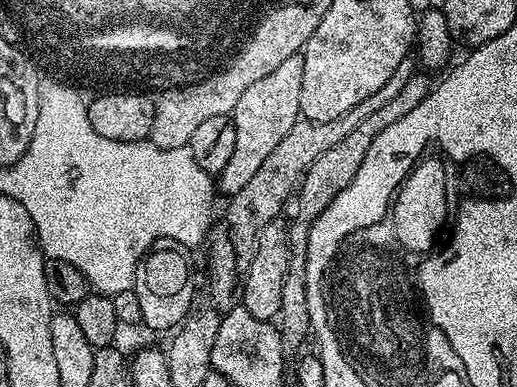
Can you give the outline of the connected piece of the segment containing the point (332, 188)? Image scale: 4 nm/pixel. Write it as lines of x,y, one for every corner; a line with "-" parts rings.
418,72
410,80
406,80
402,92
398,92
398,96
394,96
394,100
389,100
382,109
374,112
374,116
362,120
362,124
358,124
358,128
351,130
339,144
334,144
334,148
322,152
322,156
318,156
318,160
314,160
314,164
310,164
310,168
300,179
298,197
295,199
295,202
297,201
296,219
288,222
290,264
286,268
286,281
282,284
282,308
278,319
278,329
285,355
299,355
304,337
309,337
312,329
306,294
306,248
314,220
330,205
334,196
338,196
338,192
342,192
342,188
346,188
350,184
350,180
354,180
362,160
366,160
366,152
370,152
370,144
374,144
374,136
378,136
378,132
382,132
382,128
390,128
390,124
394,124
394,120
402,120
402,116
406,116
406,112
418,108
418,104
422,104
422,100
426,100
426,96
434,85
433,79
430,80
427,77
431,78
427,73

